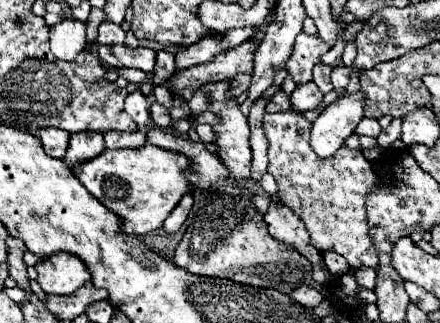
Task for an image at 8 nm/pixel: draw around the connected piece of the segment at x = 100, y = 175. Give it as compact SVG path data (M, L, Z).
M147 143L141 149L105 149L99 157L75 165L71 171L91 195L121 219L121 233L137 237L159 229L179 199L191 191L183 175L185 167L189 167L185 155Z

